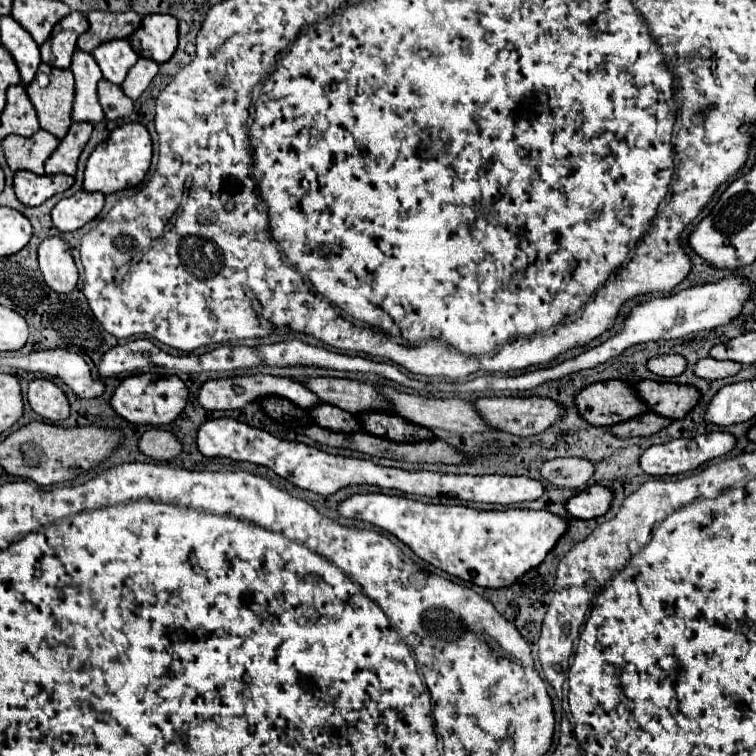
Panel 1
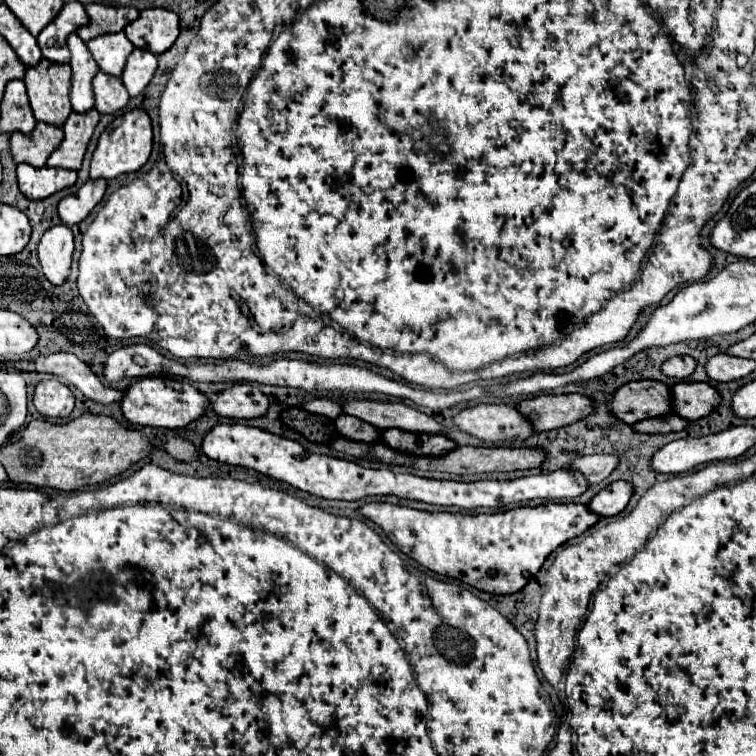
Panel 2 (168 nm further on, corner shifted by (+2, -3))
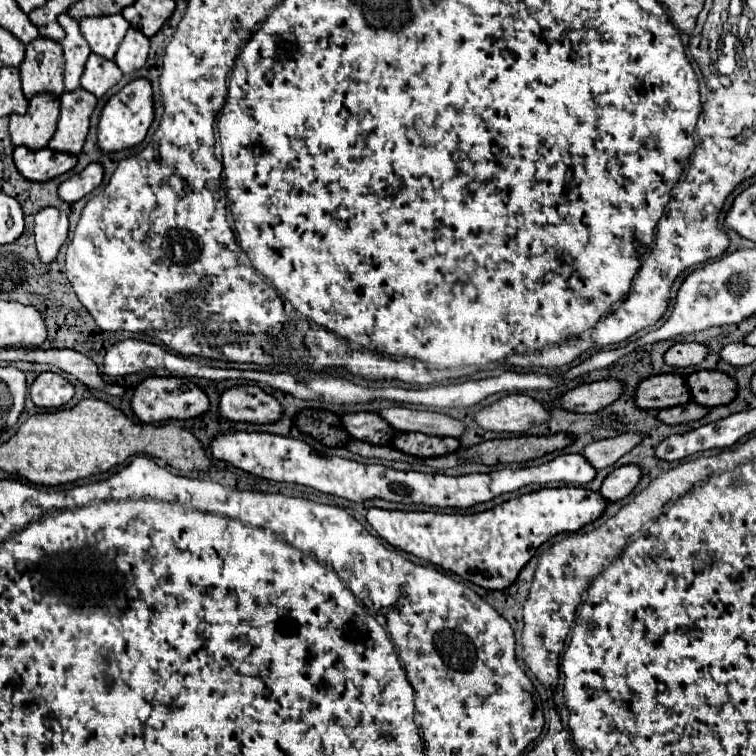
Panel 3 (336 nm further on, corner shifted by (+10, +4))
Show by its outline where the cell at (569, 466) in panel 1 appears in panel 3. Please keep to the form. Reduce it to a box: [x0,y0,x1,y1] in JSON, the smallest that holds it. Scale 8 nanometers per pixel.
[583,432,641,470]

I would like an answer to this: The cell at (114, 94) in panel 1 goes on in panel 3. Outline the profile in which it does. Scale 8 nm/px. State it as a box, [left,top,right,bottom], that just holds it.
[81,54,123,98]

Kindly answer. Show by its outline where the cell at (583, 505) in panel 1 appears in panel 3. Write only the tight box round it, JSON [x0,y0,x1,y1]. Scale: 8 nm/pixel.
[599,464,641,502]

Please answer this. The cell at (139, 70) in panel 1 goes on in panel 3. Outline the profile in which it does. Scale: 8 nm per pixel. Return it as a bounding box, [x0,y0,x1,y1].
[115,28,149,74]

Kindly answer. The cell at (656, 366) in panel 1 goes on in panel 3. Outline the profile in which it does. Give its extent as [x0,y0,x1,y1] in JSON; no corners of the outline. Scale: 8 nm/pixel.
[665,342,707,368]

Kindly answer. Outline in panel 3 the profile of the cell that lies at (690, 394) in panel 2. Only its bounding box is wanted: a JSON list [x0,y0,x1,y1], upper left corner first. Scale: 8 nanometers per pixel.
[687,370,735,408]

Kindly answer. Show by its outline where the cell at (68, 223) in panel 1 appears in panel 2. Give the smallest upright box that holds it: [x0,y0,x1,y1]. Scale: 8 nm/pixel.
[59,179,107,225]

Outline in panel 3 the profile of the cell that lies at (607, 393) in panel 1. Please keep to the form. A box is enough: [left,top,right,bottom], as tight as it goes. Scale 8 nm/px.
[635,374,689,410]

